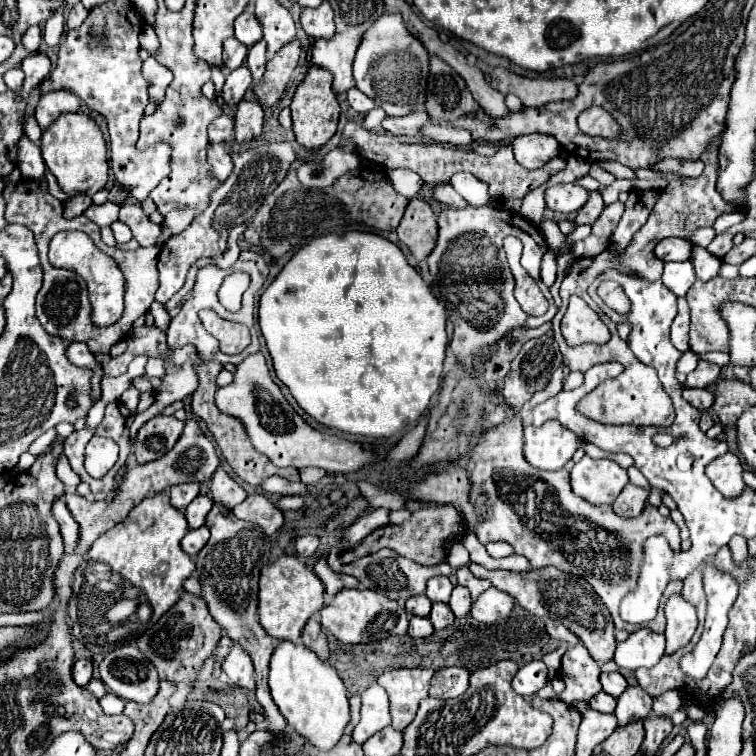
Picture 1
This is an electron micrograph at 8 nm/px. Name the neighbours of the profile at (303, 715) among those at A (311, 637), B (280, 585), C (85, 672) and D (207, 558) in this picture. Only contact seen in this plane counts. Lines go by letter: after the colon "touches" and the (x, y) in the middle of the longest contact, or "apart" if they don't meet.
A: touches (313, 652)
B: touches (290, 641)
C: apart
D: touches (270, 691)

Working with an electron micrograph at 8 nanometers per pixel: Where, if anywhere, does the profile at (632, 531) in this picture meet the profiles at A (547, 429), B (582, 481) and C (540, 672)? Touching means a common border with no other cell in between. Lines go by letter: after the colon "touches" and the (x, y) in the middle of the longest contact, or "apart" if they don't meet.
A: touches (527, 460)
B: touches (582, 496)
C: apart

